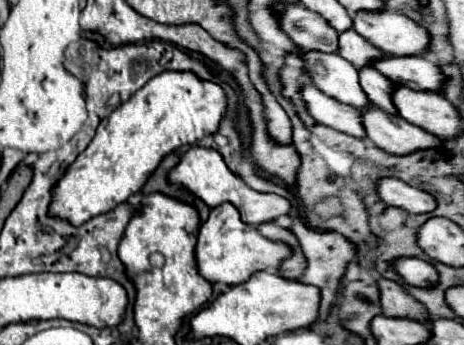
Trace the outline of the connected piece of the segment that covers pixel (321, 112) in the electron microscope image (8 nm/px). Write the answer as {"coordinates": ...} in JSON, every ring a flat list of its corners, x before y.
{"coordinates":[[305,85,301,89,301,99,305,103,307,113,317,123,349,133,353,137,365,137,365,133,361,133,361,121,357,121,359,109,353,109,351,105,345,105,333,97,327,97,313,85]]}

